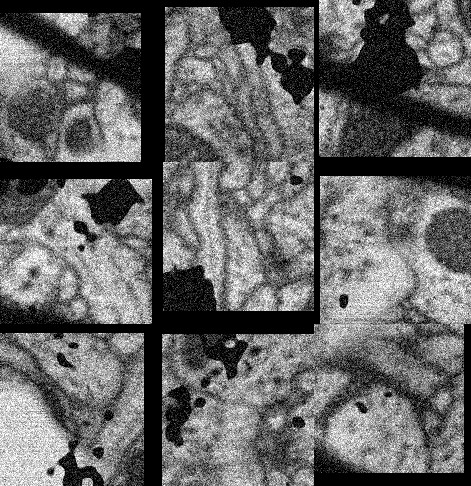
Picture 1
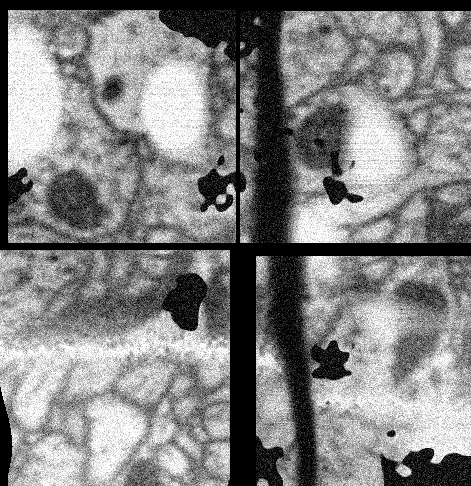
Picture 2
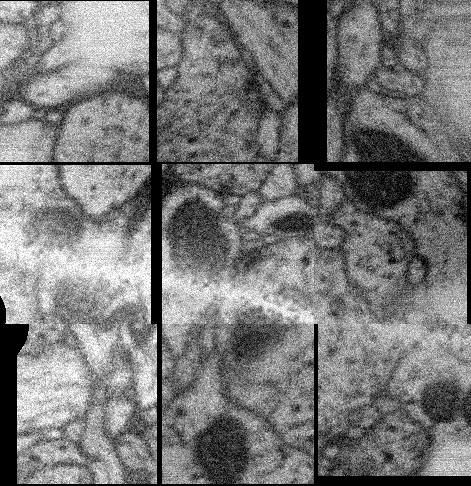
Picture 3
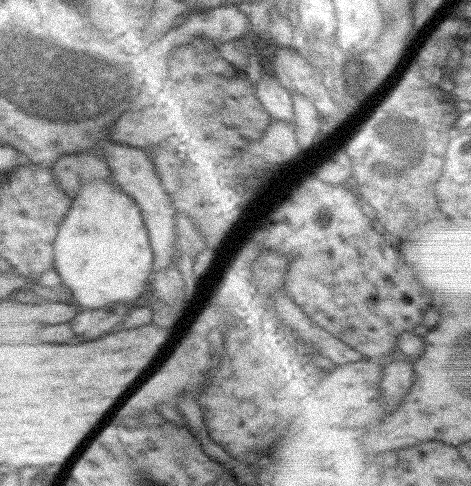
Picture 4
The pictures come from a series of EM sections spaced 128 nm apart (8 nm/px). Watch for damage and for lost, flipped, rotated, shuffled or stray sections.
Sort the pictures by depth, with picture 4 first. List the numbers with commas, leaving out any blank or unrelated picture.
4, 3, 1, 2

